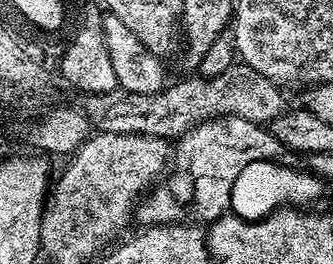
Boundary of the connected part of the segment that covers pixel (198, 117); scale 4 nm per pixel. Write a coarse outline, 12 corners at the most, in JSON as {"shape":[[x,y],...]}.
{"shape":[[234,64],[160,94],[90,94],[100,133],[176,140],[214,118],[274,122],[282,87]]}

